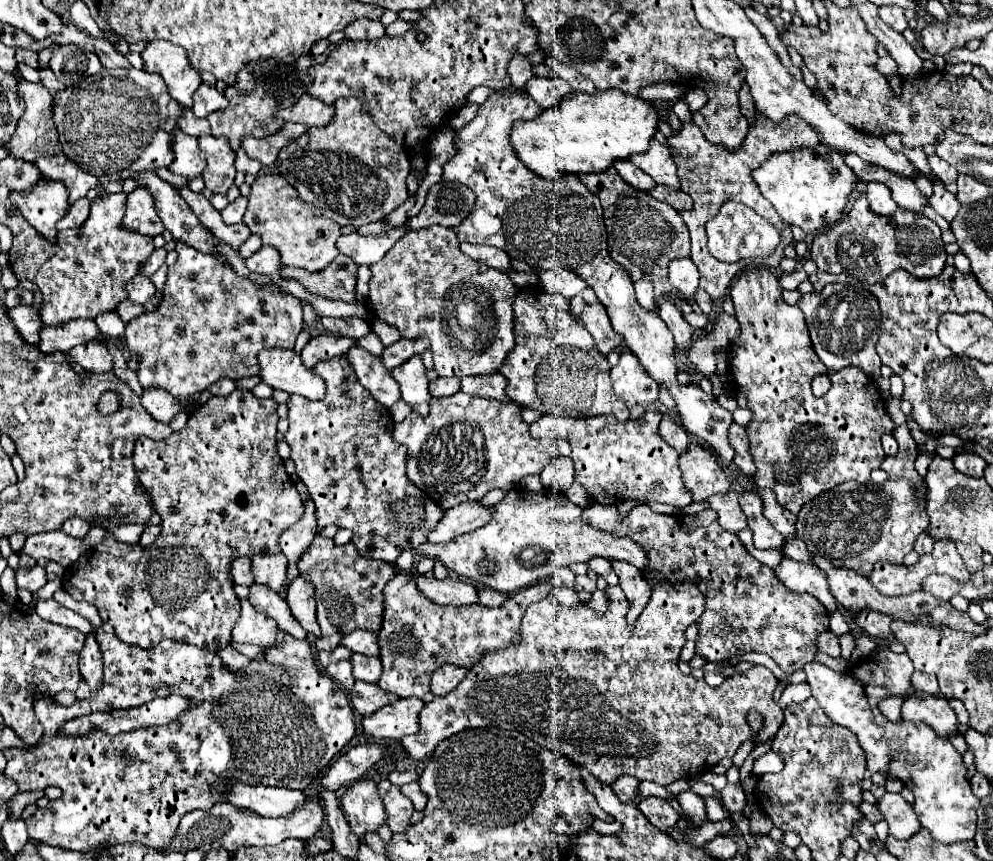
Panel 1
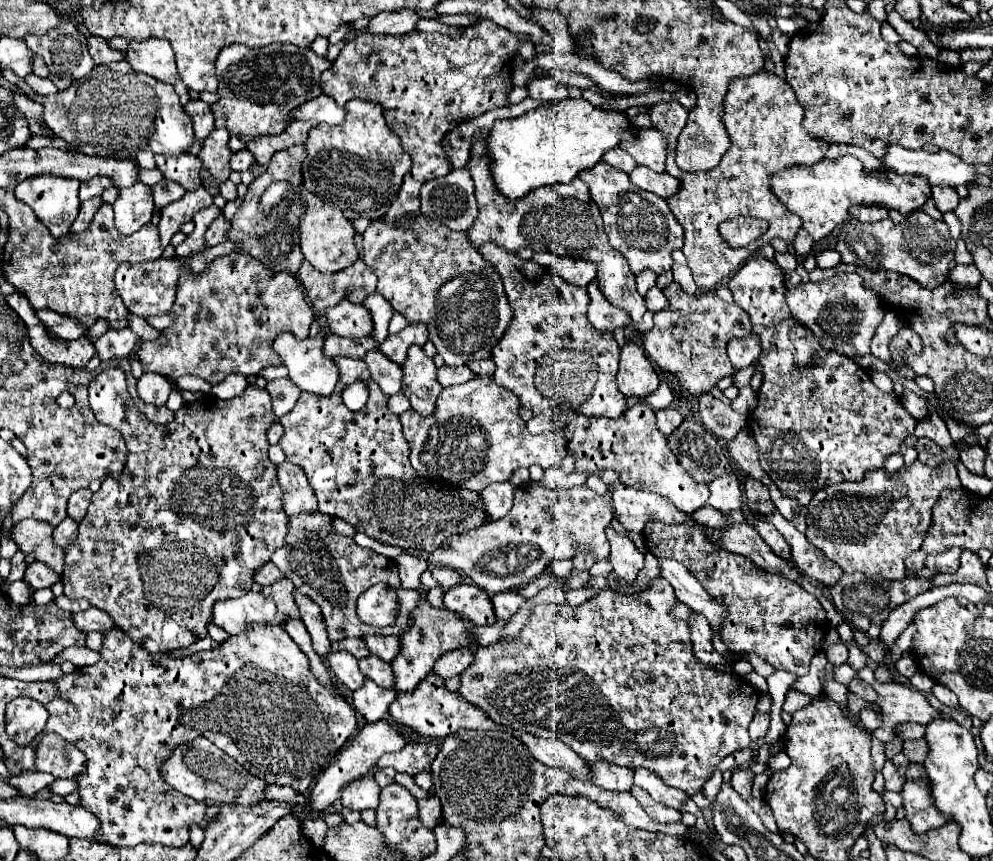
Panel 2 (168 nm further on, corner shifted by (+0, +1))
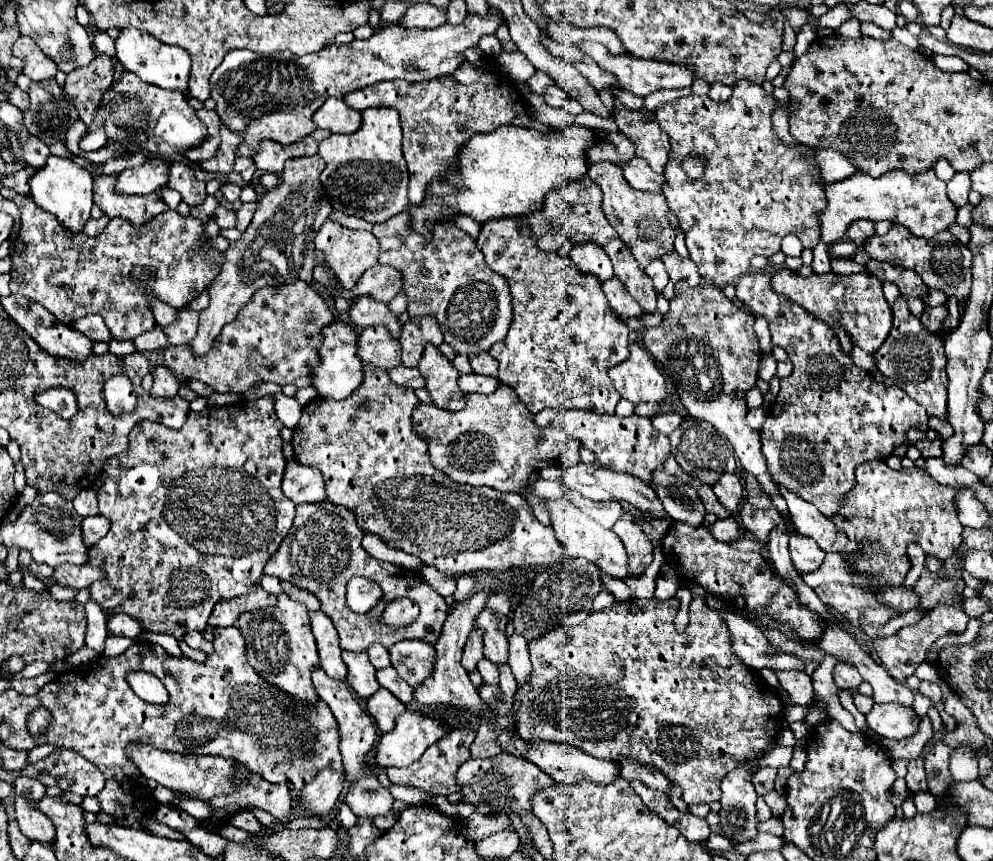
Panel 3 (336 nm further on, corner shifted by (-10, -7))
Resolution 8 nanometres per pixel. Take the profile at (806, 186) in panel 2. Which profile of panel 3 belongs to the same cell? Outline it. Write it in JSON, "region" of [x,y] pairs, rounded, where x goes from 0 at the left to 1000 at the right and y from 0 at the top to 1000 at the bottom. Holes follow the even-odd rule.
{"region":[[[898,197],[886,207],[878,207],[870,200],[862,200],[852,209],[832,214],[834,242],[826,249],[826,267],[830,281],[842,281],[852,274],[854,260],[860,256],[896,256],[912,262],[918,272],[928,276],[939,276],[943,269],[955,267],[963,258],[965,242],[953,228],[953,211],[949,211],[941,197],[935,200],[910,200]]]}

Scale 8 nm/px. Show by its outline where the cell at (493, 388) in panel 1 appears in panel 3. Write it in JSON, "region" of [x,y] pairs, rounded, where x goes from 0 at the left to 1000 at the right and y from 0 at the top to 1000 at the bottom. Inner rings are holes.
{"region":[[[483,409],[483,413],[471,413],[473,425],[479,434],[489,434],[489,437],[502,437],[502,423],[499,416],[493,413],[493,409]]]}

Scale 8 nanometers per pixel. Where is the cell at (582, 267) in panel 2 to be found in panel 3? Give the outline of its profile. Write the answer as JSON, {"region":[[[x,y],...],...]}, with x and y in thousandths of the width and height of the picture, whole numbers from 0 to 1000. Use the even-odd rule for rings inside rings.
{"region":[[[596,281],[578,283],[574,297],[576,297],[576,304],[578,304],[578,309],[582,314],[600,318],[604,323],[604,328],[608,328],[608,325],[618,321],[616,304],[614,304],[612,295],[602,283],[596,283]]]}

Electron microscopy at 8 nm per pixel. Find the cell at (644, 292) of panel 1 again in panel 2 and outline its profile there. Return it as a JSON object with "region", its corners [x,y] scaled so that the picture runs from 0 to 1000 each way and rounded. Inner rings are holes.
{"region":[[[649,314],[640,321],[640,334],[647,344],[651,344],[651,339],[661,330],[661,318],[655,316],[655,314]]]}

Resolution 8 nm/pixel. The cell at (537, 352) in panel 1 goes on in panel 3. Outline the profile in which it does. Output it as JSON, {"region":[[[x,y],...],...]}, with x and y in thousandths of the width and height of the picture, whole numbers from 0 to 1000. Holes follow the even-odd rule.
{"region":[[[520,251],[516,256],[508,253],[508,256],[493,256],[485,262],[483,274],[479,279],[479,286],[485,290],[491,309],[502,316],[504,321],[510,321],[512,332],[514,332],[514,341],[516,341],[516,376],[512,381],[512,390],[504,397],[497,400],[493,404],[493,411],[504,420],[502,425],[502,441],[514,451],[518,451],[518,455],[522,458],[522,462],[530,469],[530,474],[540,481],[546,479],[548,474],[560,474],[560,476],[570,476],[570,474],[588,474],[588,476],[596,476],[596,479],[604,479],[604,481],[618,481],[618,474],[624,465],[624,458],[620,455],[616,441],[612,439],[612,427],[618,423],[624,423],[632,416],[632,379],[624,372],[624,367],[620,367],[620,362],[616,362],[616,358],[612,358],[612,348],[604,334],[604,325],[600,325],[600,321],[588,321],[588,316],[580,316],[580,311],[576,311],[576,300],[566,300],[562,297],[562,293],[548,293],[540,286],[540,279],[536,279],[536,267],[528,260],[528,251]]]}

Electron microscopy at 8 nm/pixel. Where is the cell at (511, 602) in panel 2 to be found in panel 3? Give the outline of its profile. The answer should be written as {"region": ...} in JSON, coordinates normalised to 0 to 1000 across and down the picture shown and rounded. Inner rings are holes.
{"region":[[[516,736],[512,741],[512,750],[514,750],[514,764],[512,771],[516,776],[516,783],[520,787],[522,799],[526,799],[532,792],[532,785],[536,780],[536,769],[532,762],[532,753],[530,753],[530,743],[524,736]]]}

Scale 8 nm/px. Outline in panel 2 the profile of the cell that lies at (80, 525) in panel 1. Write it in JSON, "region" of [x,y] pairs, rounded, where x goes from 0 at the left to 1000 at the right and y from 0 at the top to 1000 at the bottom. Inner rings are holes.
{"region":[[[87,567],[87,569],[79,569],[70,576],[68,581],[68,599],[75,604],[75,606],[81,606],[85,599],[87,599],[87,592],[89,592],[89,585],[91,585],[91,578],[93,578],[93,571]]]}

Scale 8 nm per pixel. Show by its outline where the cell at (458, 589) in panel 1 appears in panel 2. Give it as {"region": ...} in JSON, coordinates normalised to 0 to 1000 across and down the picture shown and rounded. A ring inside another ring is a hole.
{"region":[[[461,678],[447,690],[447,704],[465,713],[479,725],[497,725],[497,706],[493,692],[479,678]]]}

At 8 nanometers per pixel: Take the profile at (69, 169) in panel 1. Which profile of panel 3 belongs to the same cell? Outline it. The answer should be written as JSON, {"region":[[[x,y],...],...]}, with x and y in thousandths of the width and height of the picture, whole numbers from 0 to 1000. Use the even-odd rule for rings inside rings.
{"region":[[[149,184],[139,195],[129,195],[119,202],[117,218],[127,225],[151,225],[165,218],[169,211],[169,186]]]}

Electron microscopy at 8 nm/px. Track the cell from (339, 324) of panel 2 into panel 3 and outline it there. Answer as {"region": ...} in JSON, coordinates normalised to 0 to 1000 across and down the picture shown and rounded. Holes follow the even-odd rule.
{"region":[[[363,344],[356,348],[356,355],[352,360],[352,369],[354,376],[359,381],[369,381],[369,379],[389,379],[397,393],[403,390],[403,381],[405,376],[401,374],[401,367],[393,362],[393,358],[387,351],[381,351],[373,344]]]}

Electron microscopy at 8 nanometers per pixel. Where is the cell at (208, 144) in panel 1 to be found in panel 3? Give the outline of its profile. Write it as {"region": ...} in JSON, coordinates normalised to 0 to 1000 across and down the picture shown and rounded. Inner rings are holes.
{"region":[[[226,144],[222,146],[222,158],[224,165],[216,179],[216,184],[201,188],[201,195],[207,200],[234,200],[236,193],[236,174],[242,167],[242,158],[238,158],[238,153],[232,153]]]}

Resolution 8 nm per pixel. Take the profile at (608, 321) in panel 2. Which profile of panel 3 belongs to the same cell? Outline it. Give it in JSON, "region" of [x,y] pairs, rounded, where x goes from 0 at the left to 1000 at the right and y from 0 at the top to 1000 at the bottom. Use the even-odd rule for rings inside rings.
{"region":[[[620,321],[610,325],[610,328],[606,328],[606,337],[608,337],[614,355],[622,362],[622,367],[626,372],[630,372],[634,367],[647,367],[649,365],[645,353],[628,337],[628,332],[624,330],[624,325]]]}

